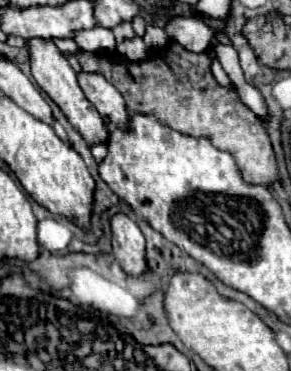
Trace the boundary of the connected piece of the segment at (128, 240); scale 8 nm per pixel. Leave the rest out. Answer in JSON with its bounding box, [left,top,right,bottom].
[111,214,147,276]

